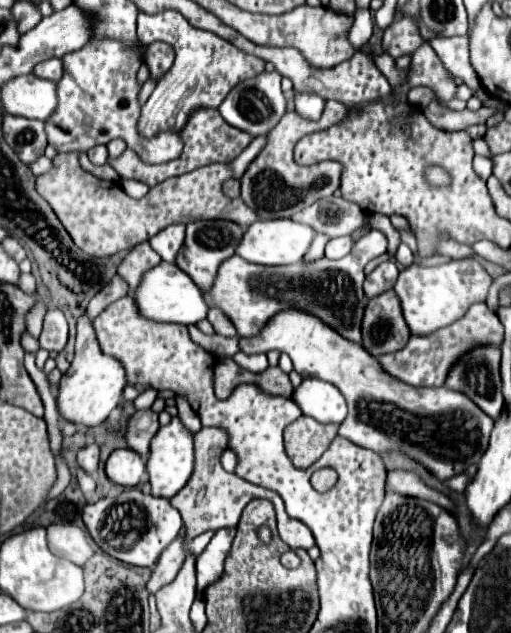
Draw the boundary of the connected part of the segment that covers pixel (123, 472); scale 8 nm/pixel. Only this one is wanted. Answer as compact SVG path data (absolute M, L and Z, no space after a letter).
M114 449L106 461L106 475L112 483L122 487L134 487L142 481L146 465L142 457L132 449Z

